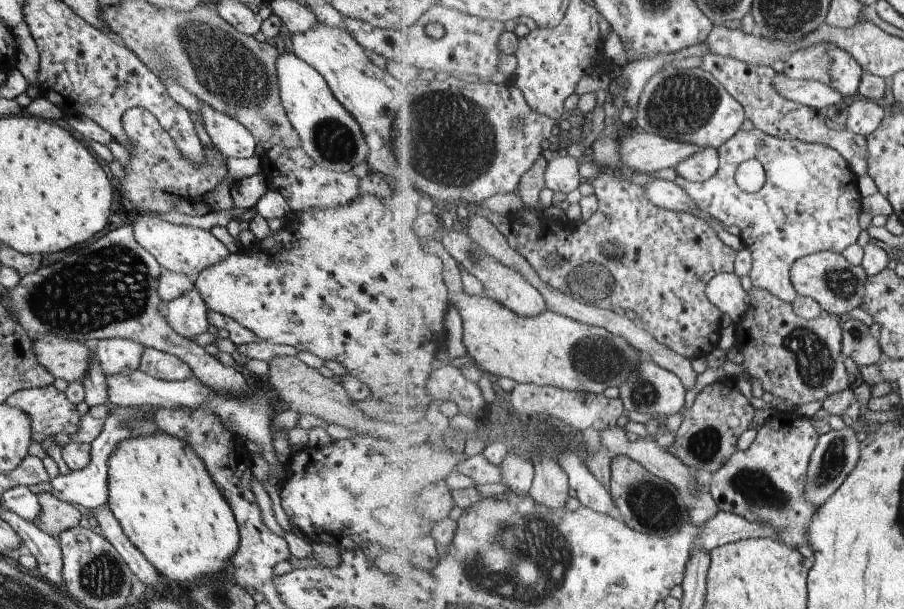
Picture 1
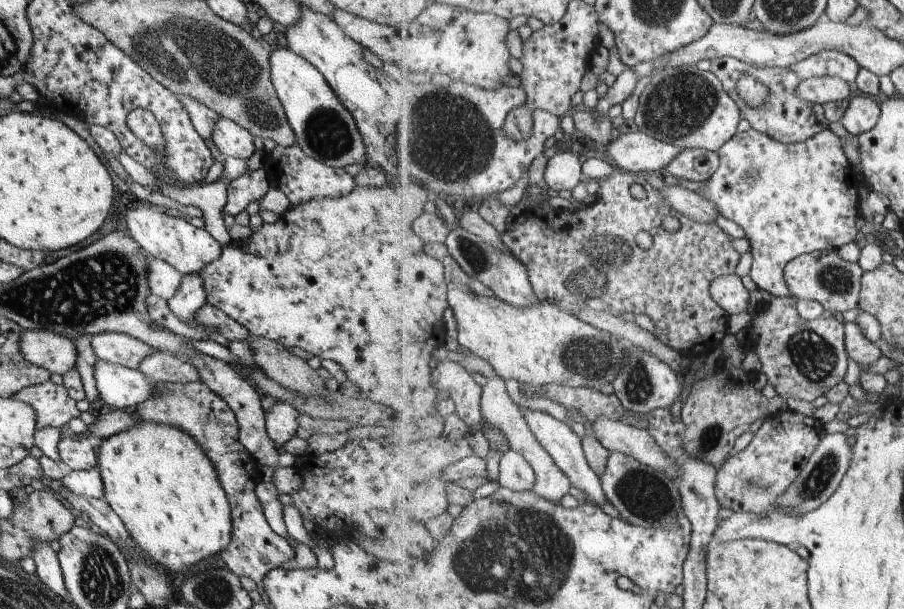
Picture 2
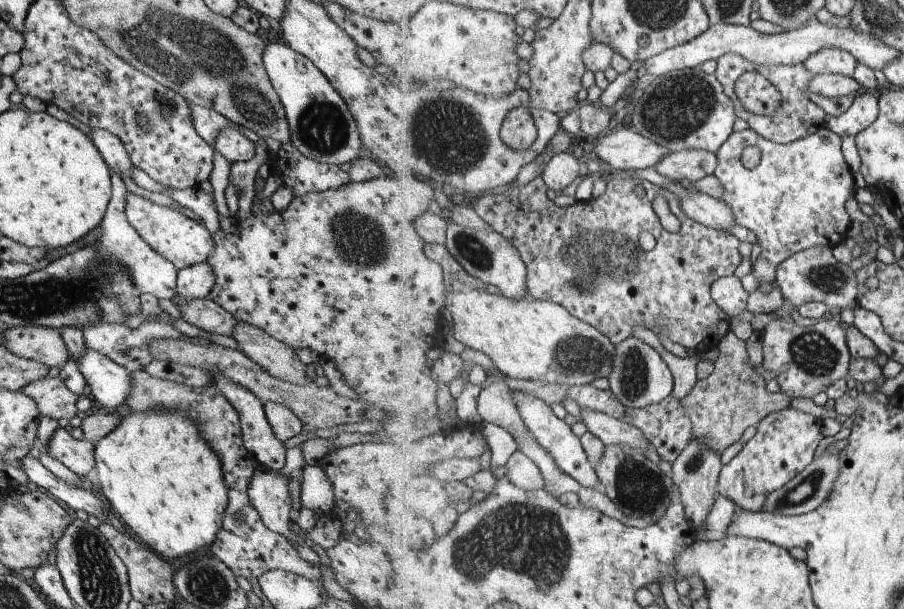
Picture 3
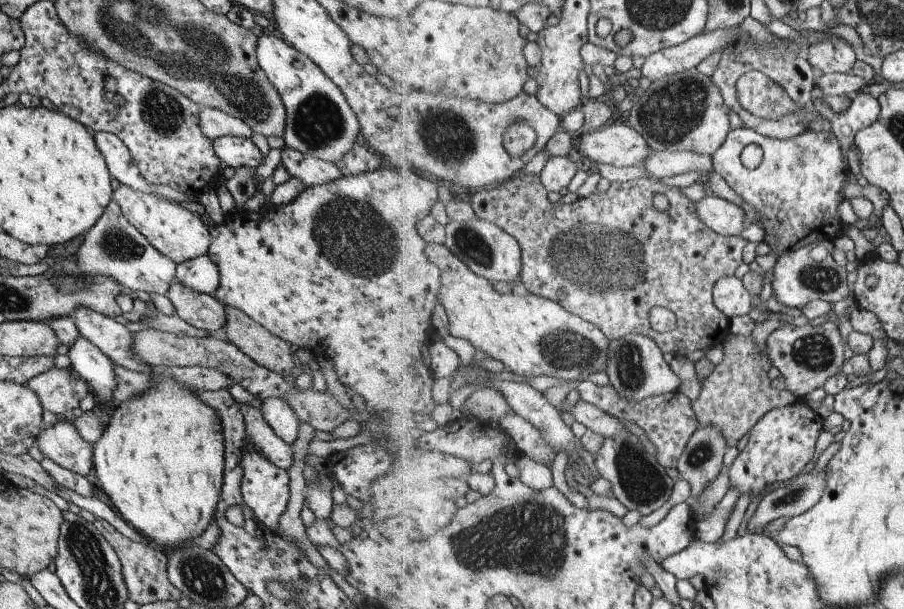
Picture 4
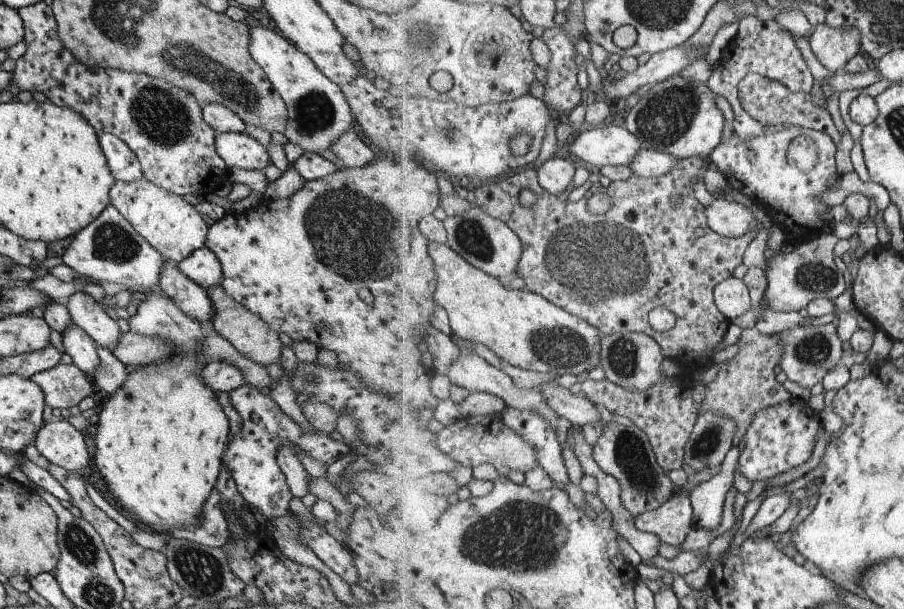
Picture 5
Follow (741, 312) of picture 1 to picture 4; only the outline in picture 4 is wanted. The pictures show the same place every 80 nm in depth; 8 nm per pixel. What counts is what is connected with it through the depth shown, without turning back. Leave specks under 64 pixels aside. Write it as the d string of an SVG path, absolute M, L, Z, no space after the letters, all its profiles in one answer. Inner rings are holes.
M737 276L725 277L714 286L714 303L731 320L751 312L752 297Z

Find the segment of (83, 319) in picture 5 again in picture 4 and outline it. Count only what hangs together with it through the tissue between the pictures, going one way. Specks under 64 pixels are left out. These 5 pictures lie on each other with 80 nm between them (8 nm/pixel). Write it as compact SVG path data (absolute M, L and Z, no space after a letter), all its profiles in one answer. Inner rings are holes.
M81 307L75 309L71 317L78 334L96 346L113 365L123 365L127 370L150 374L151 369L146 363L130 351L133 333L119 322L99 312Z

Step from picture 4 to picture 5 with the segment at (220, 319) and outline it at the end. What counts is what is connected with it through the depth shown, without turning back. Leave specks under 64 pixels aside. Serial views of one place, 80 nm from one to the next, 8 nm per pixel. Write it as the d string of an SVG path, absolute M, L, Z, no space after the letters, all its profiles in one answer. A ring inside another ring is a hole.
M163 259L158 288L190 317L205 325L212 317L212 305L203 288L187 278L176 264Z

